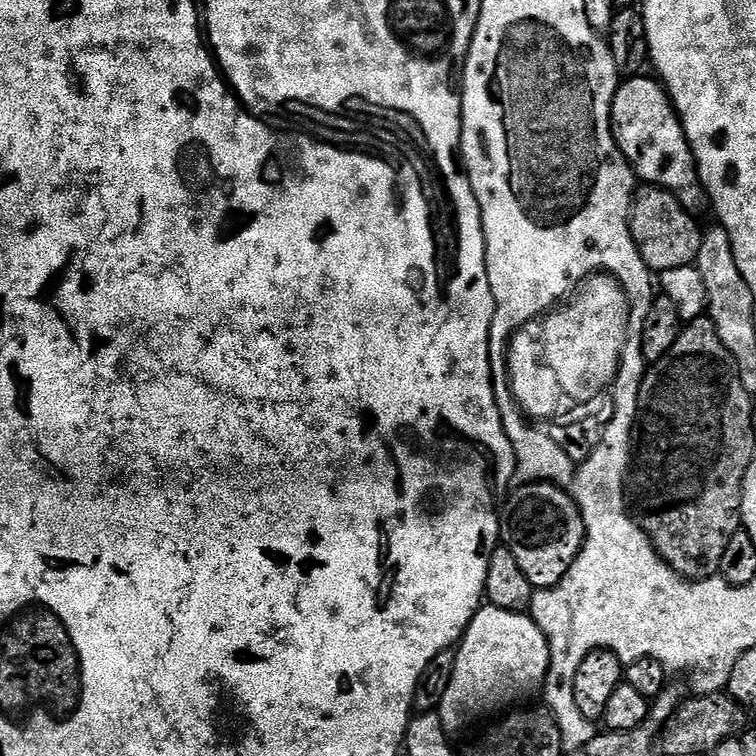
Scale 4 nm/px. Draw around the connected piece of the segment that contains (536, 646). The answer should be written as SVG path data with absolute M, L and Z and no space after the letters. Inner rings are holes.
M491 606L478 609L455 653L452 677L438 705L442 726L450 734L462 731L483 712L524 700L531 692L539 693L550 666L548 640L531 615Z

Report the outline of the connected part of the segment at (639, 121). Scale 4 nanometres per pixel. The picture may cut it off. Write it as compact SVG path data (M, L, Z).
M637 74L627 77L617 87L612 103L612 133L616 139L616 145L620 148L620 153L628 159L632 171L645 185L666 189L687 212L699 214L703 208L709 207L710 201L708 192L700 180L700 172L696 169L696 159L684 133L684 124L680 121L676 109L672 107L672 97L668 95L663 83L649 76Z

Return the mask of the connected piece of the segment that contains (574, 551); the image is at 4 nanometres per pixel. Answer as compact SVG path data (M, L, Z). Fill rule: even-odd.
M524 482L521 488L509 498L503 501L500 512L500 538L503 547L514 554L518 566L522 566L522 574L530 578L533 589L553 588L560 579L570 570L574 558L584 547L584 519L580 508L572 498L571 491L565 490L555 482Z

